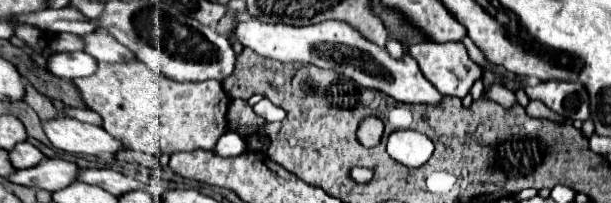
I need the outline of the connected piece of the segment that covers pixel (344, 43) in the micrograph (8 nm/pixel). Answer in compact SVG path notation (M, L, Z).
M256 19L236 21L232 27L230 43L232 45L240 43L242 47L248 47L262 57L276 59L282 63L308 63L308 65L316 65L322 69L334 69L334 71L354 79L358 85L382 91L400 103L412 103L412 105L442 103L440 91L428 83L428 79L422 75L418 63L408 53L404 55L404 59L396 61L382 47L364 39L348 23L324 21L324 23L308 25L308 27L294 27L294 25L282 25L282 23L276 23L276 25L262 23Z

